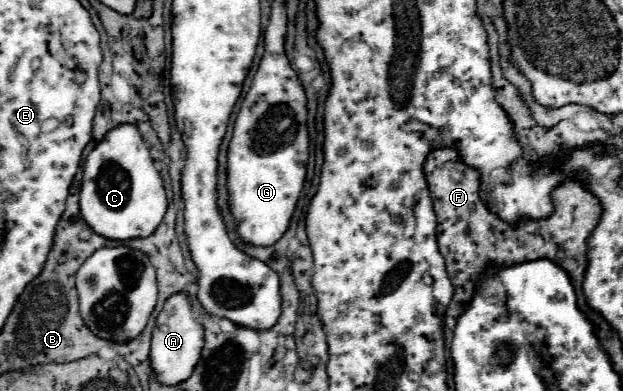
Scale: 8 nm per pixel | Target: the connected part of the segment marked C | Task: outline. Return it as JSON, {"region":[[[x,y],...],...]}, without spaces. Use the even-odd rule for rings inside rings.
{"region":[[[119,124],[109,130],[91,150],[83,166],[81,216],[101,236],[111,240],[129,240],[149,236],[161,224],[167,210],[163,178],[155,168],[149,144],[135,124]]]}

